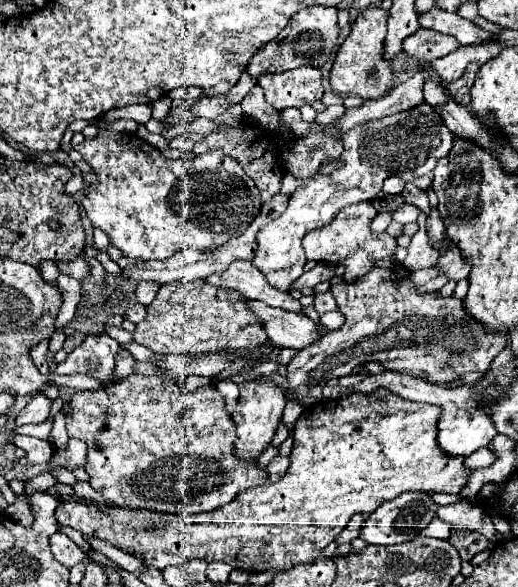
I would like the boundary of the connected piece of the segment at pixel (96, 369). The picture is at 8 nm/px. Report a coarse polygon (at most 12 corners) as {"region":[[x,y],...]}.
{"region":[[89,334],[57,374],[87,374],[111,382],[119,344]]}

